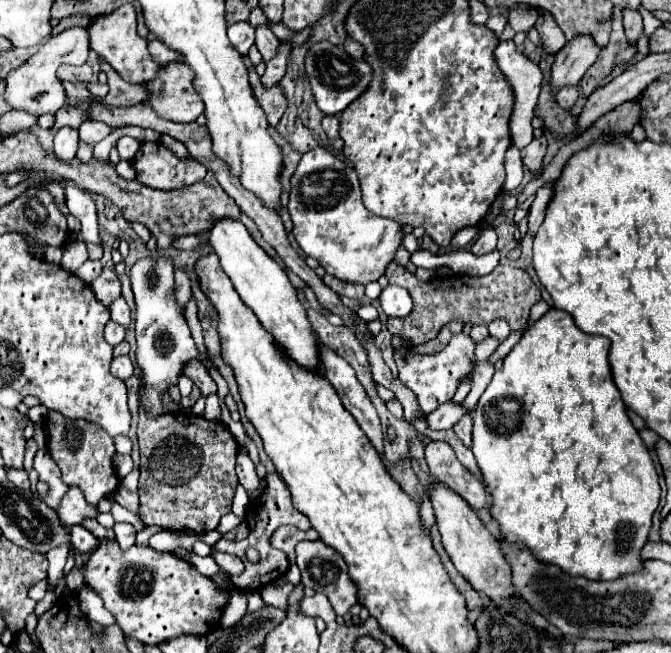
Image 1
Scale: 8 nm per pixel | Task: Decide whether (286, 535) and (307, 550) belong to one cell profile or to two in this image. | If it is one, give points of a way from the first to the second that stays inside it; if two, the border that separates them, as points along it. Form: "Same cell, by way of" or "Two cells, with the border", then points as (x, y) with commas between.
Two cells, with the border (295, 563), (295, 560), (297, 559), (295, 548), (298, 546), (298, 543), (307, 540), (319, 540)

